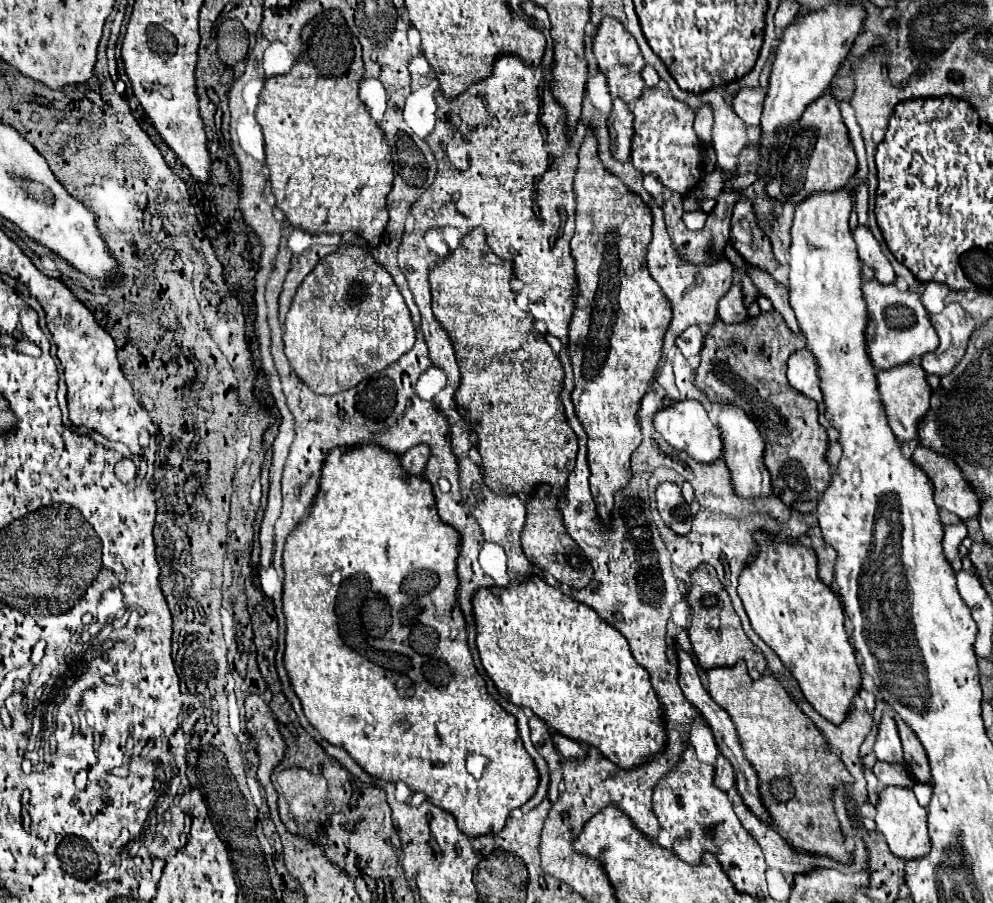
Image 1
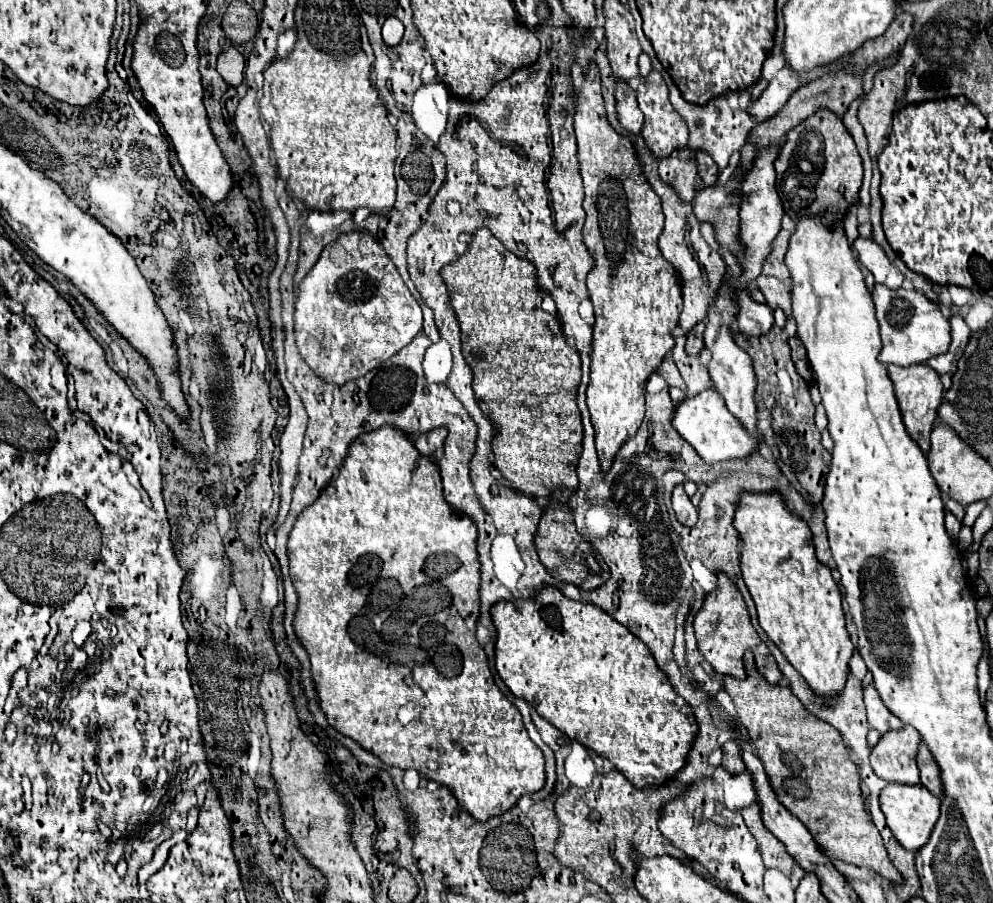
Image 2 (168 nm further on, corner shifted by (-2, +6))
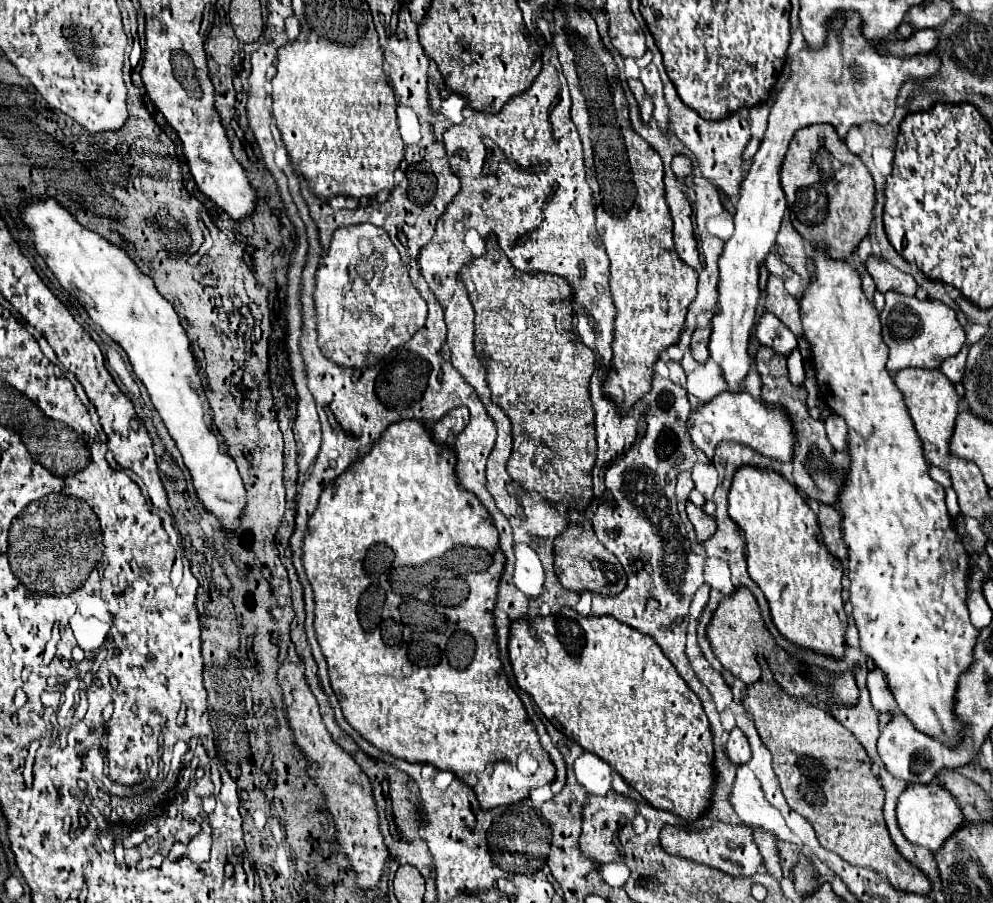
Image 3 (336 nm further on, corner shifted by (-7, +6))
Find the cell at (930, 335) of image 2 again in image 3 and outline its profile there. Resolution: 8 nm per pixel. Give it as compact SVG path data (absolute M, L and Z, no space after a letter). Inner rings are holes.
M897 292L885 294L881 334L889 346L887 370L891 376L903 368L939 368L945 358L959 354L965 344L965 330L947 304L939 300L919 300L915 296L903 296Z

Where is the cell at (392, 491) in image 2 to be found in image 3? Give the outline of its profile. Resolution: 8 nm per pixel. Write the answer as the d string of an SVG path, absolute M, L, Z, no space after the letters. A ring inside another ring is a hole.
M403 420L391 424L369 454L353 462L335 482L329 482L319 498L319 506L309 518L309 528L303 540L303 566L315 592L315 634L317 642L329 664L331 686L339 698L345 720L373 746L395 758L413 764L433 764L439 770L453 772L475 794L483 810L513 804L525 800L529 790L551 784L555 778L555 766L549 754L543 750L533 722L529 720L523 702L509 686L507 678L499 674L501 660L495 638L495 594L499 578L505 570L503 550L499 550L499 532L487 514L487 508L459 486L455 478L455 452L447 444L435 444L429 428L417 420Z

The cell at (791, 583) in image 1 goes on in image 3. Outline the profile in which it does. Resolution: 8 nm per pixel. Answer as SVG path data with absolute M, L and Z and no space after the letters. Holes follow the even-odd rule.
M741 466L729 490L729 516L745 532L749 576L769 600L779 632L797 646L841 658L847 628L841 598L843 566L823 546L817 516L805 498L779 472Z

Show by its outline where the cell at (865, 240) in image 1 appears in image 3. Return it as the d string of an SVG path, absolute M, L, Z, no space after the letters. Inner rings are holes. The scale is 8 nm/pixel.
M871 256L867 260L867 272L871 274L871 278L875 280L875 288L879 292L901 292L905 296L915 296L917 292L917 282L911 274L905 274L901 270L897 270L895 266L883 262L883 260L877 260L875 256Z

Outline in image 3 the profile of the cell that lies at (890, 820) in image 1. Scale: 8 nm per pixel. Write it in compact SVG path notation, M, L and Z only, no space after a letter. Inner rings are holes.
M939 782L933 784L909 784L907 790L899 796L897 804L897 818L899 818L899 828L905 834L905 838L913 844L925 846L933 852L937 852L951 834L955 834L959 828L965 824L965 816L955 802L953 794L949 790L943 790Z

